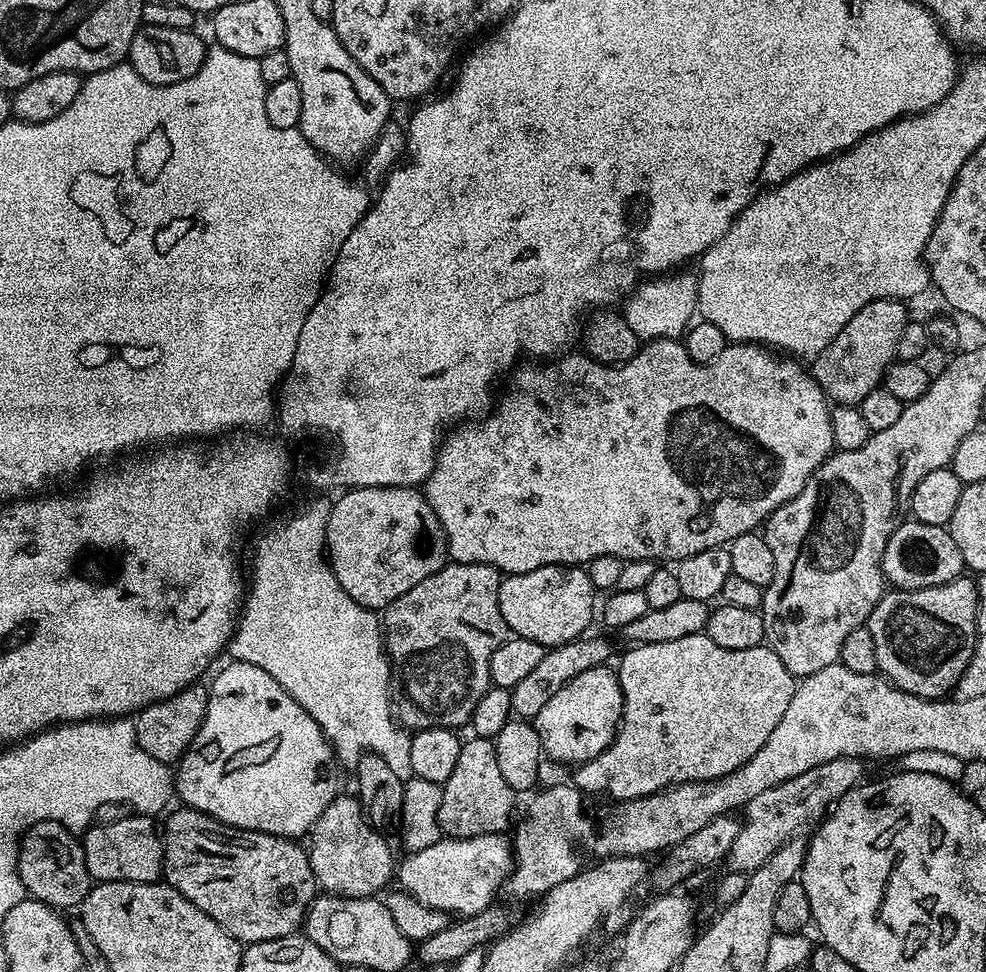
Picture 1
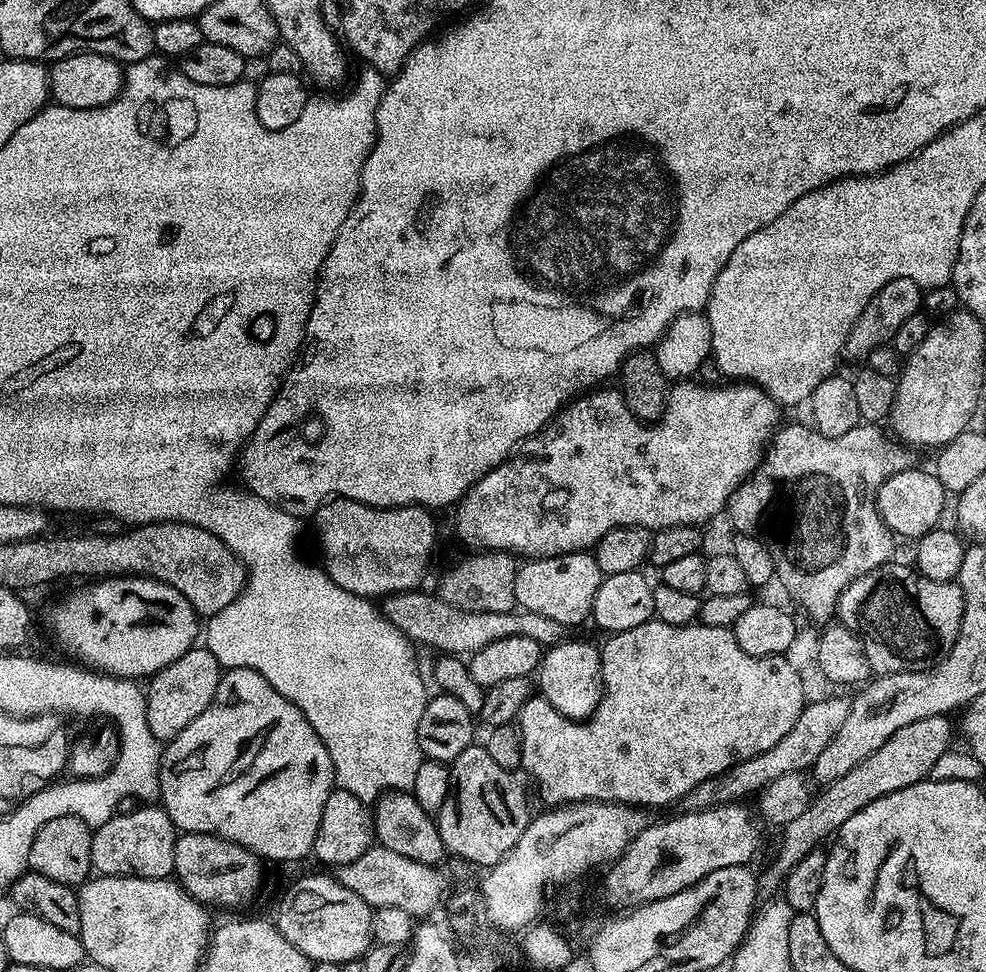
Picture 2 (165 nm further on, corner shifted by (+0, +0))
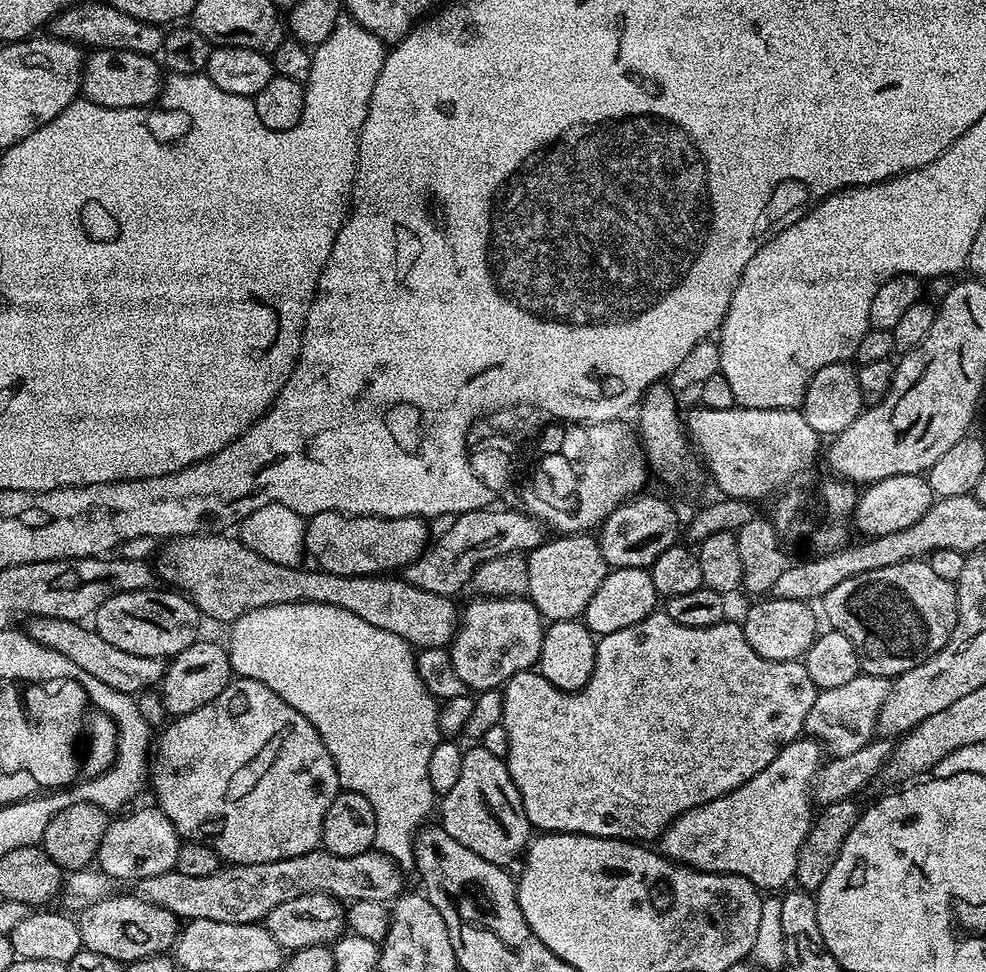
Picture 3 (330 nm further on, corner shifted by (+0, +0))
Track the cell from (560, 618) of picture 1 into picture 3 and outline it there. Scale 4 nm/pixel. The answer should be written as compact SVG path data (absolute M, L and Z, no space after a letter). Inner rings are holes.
M560 534L545 539L527 553L527 558L530 586L526 596L548 622L580 620L610 570L600 553L597 537L592 534Z

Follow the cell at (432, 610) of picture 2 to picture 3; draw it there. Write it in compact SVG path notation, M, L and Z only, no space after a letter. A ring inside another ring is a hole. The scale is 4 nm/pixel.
M201 534L198 536L178 536L178 537L169 539L167 543L165 544L168 544L168 545L166 545L165 548L162 549L160 552L160 568L161 569L159 568L159 571L162 573L162 576L163 576L162 571L164 571L165 578L168 579L170 583L172 583L169 585L171 585L171 587L175 589L175 591L187 596L188 599L191 600L193 606L195 606L200 611L201 617L204 617L207 619L209 616L209 618L212 620L225 620L225 622L231 622L231 621L237 620L237 618L239 618L242 614L246 614L250 610L258 610L259 608L265 608L266 606L274 606L275 604L298 604L298 603L303 602L305 604L330 604L332 606L338 606L342 610L350 610L354 614L358 614L358 618L362 618L366 622L370 622L370 626L378 626L378 630L390 630L390 634L394 634L398 638L402 638L404 641L407 642L407 644L411 644L413 649L416 649L416 650L419 650L421 648L448 648L449 645L451 645L452 640L456 636L456 633L458 631L458 608L455 608L455 606L452 605L455 603L453 603L453 601L449 599L449 597L439 596L438 594L430 594L430 590L422 590L418 586L414 586L413 584L411 584L410 581L405 580L403 578L397 578L395 575L392 575L392 574L381 574L379 576L343 576L342 574L330 574L329 572L325 572L316 566L311 566L312 568L300 568L301 566L293 566L291 564L279 564L278 562L270 562L270 558L262 558L254 550L250 550L249 548L247 548L247 546L245 546L245 544L240 543L239 539L232 537L232 540L231 540L231 538L228 537L228 534Z

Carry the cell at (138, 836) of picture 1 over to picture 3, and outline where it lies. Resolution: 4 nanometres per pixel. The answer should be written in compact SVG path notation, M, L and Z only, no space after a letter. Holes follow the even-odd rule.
M151 807L140 808L137 812L130 813L129 816L113 819L108 825L106 834L102 834L102 842L98 846L95 863L99 871L103 872L109 880L139 882L175 869L182 837L177 834L176 827L159 807Z

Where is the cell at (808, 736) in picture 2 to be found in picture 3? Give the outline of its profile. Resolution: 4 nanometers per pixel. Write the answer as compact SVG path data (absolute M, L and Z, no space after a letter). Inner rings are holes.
M861 674L850 678L846 686L817 691L814 706L810 706L810 714L806 714L804 732L827 751L829 748L832 756L854 754L854 750L858 750L871 739L872 725L880 712L882 702L888 696L889 687L890 680L887 676Z

